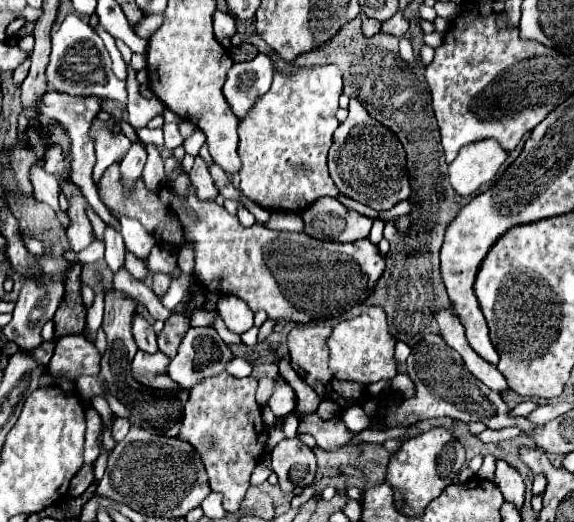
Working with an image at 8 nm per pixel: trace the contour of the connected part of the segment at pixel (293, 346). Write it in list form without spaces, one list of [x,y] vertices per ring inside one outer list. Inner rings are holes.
[[[298,325],[288,333],[286,345],[292,357],[292,367],[310,387],[316,383],[328,383],[332,369],[328,367],[328,337],[332,327]]]

